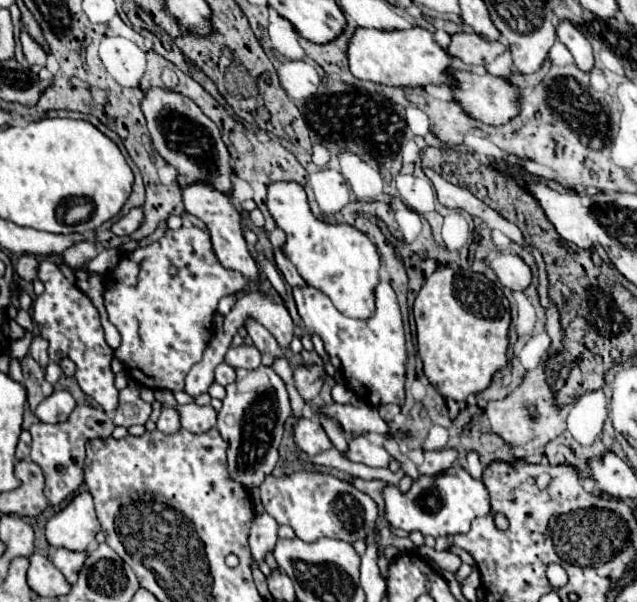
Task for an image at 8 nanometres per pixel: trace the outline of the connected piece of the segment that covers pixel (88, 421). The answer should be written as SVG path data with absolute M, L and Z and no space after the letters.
M77 405L71 417L65 423L57 425L45 425L37 423L31 425L33 445L31 445L31 461L41 465L45 473L45 495L51 501L51 505L59 505L67 495L79 489L83 483L83 461L85 461L85 443L93 437L109 437L113 431L113 421L109 415L101 409L93 407L81 407Z

